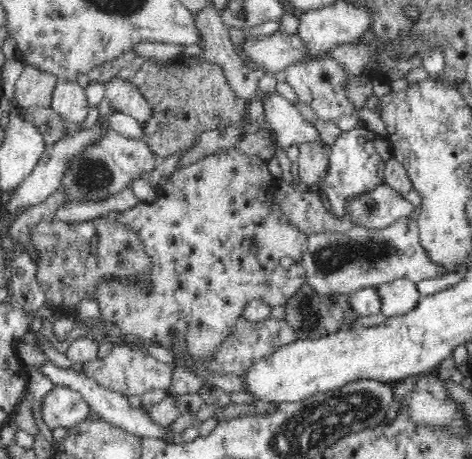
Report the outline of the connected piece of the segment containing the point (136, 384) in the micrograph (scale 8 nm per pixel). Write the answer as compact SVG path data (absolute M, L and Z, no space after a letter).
M128 345L112 347L111 353L105 358L96 357L95 360L86 361L78 369L86 374L87 378L94 379L100 386L126 397L140 397L140 395L156 389L169 390L171 386L170 366L148 355L144 350L133 349Z

